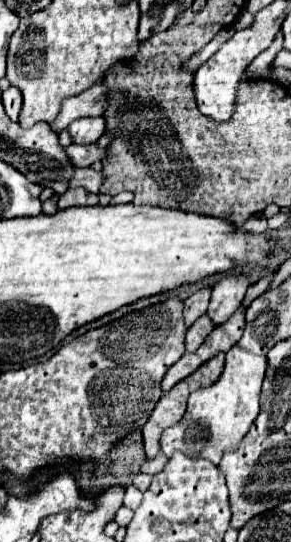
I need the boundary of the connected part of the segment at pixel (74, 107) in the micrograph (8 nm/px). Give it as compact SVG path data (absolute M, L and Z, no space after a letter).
M95 84L89 90L85 90L83 94L67 98L61 106L57 120L51 124L51 128L55 132L59 132L77 118L101 116L105 108L107 108L107 84Z

